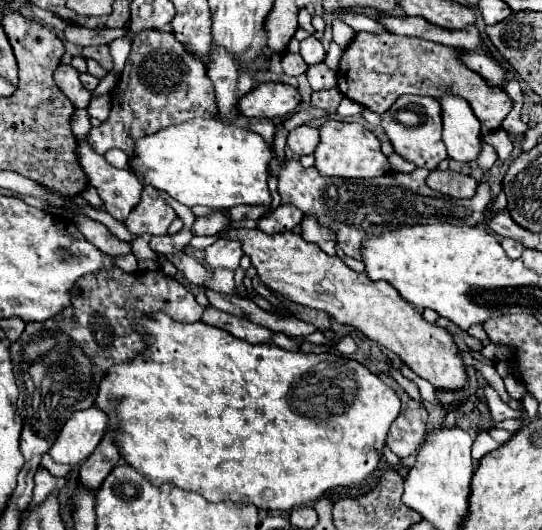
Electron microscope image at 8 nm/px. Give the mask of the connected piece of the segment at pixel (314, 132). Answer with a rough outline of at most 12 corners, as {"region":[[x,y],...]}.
{"region":[[300,125],[290,131],[288,147],[312,155],[320,139],[318,129]]}

